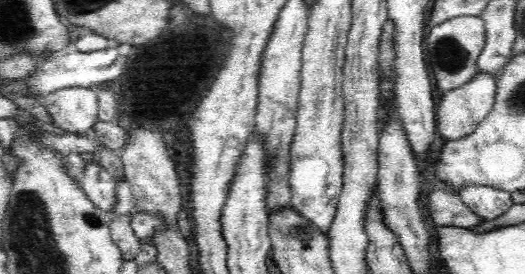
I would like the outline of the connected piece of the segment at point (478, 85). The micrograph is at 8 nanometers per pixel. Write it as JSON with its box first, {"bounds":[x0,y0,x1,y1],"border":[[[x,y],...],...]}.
{"bounds":[437,73,496,142],"border":[[[478,73],[460,88],[444,92],[440,106],[438,106],[437,127],[445,142],[464,138],[467,134],[474,132],[478,124],[488,117],[495,104],[496,82],[496,77],[488,73]]]}

